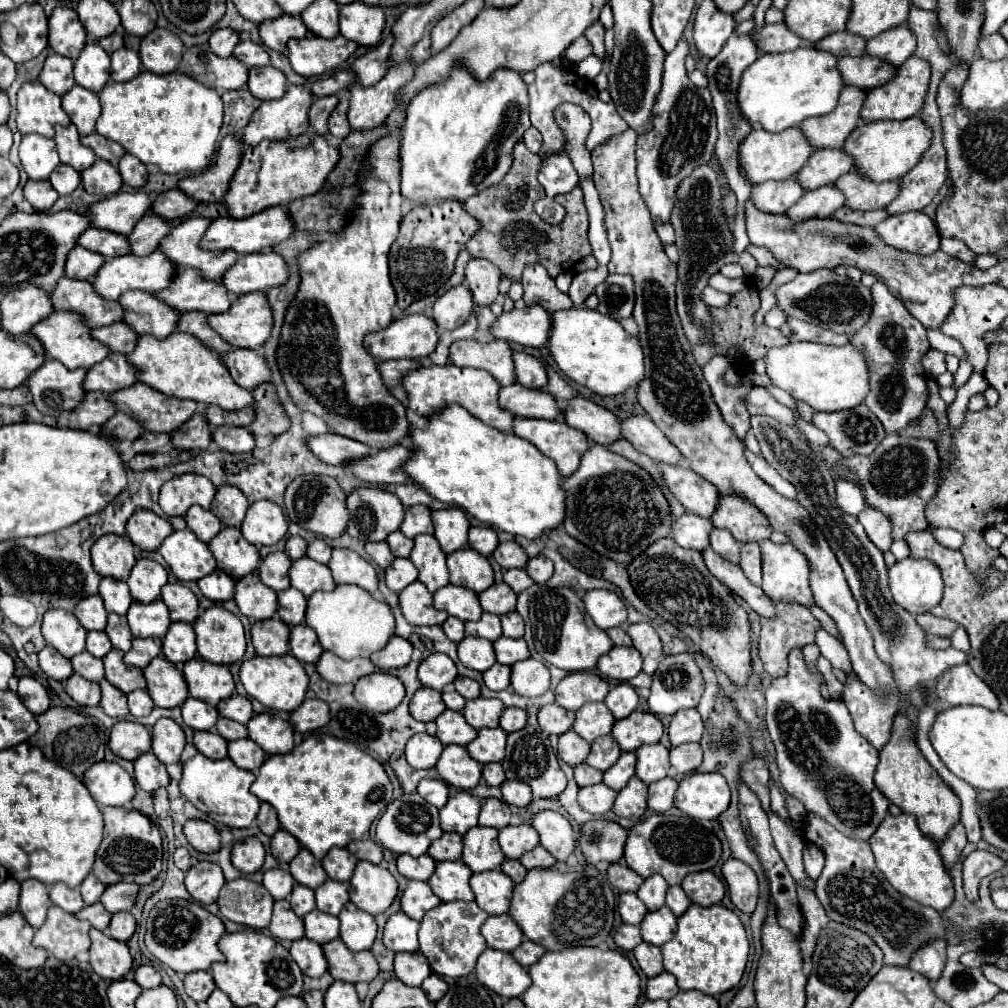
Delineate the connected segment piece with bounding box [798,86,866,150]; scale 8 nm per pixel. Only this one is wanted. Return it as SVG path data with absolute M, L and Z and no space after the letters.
M844 86L834 112L826 116L818 116L818 120L804 120L802 124L798 124L800 132L806 136L806 140L814 150L840 148L844 144L846 136L860 122L860 106L864 94L866 92L858 88Z

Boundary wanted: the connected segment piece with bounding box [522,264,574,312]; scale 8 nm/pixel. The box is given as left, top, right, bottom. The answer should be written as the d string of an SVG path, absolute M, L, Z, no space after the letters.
M532 264L532 266L524 268L522 286L524 286L526 306L540 304L548 312L574 306L570 296L556 288L554 280L548 276L548 272L546 272L546 268L542 268L542 264Z

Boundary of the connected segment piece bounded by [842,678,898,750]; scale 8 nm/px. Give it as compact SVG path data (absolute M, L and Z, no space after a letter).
M848 678L842 700L848 706L854 728L860 736L864 736L876 750L888 744L894 722L892 716L898 708L896 696L874 696L874 692L870 692L860 680Z

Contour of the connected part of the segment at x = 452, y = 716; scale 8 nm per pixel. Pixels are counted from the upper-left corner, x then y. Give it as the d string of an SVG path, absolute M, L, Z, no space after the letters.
M444 710L438 718L436 718L436 724L438 724L438 740L448 746L448 744L460 744L460 746L466 746L468 742L472 742L476 738L476 730L464 720L462 712L454 712L454 710Z

